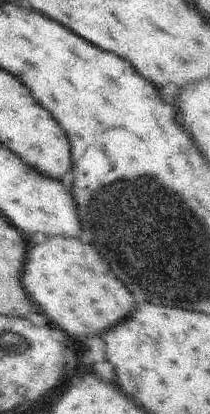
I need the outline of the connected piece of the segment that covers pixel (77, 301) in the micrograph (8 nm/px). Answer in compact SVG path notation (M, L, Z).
M50 236L42 244L32 246L26 255L21 282L36 308L56 327L74 337L102 336L104 330L116 326L116 322L124 320L134 308L132 294L110 266L90 244L82 244L76 238Z

